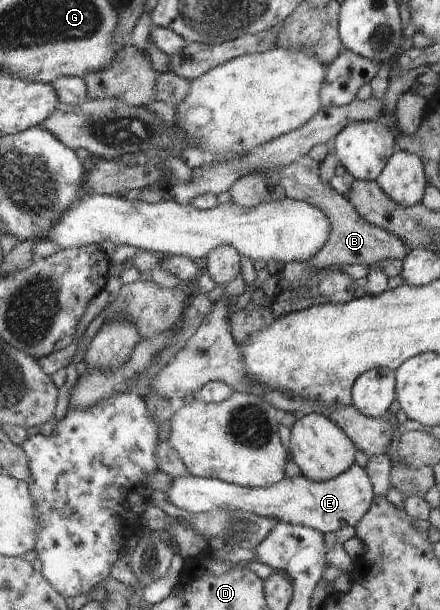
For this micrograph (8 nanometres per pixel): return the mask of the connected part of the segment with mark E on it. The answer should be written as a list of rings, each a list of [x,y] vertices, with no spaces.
[[[356,464],[349,467],[348,471],[341,473],[338,477],[325,482],[313,482],[298,475],[294,478],[285,477],[282,481],[267,488],[243,488],[216,478],[188,474],[183,475],[183,477],[172,478],[171,487],[165,491],[164,495],[176,509],[184,510],[189,514],[201,514],[221,509],[240,510],[265,518],[274,518],[277,522],[284,522],[285,524],[301,525],[316,530],[322,535],[337,532],[343,526],[355,528],[361,517],[369,510],[374,497],[372,486],[364,469]]]

